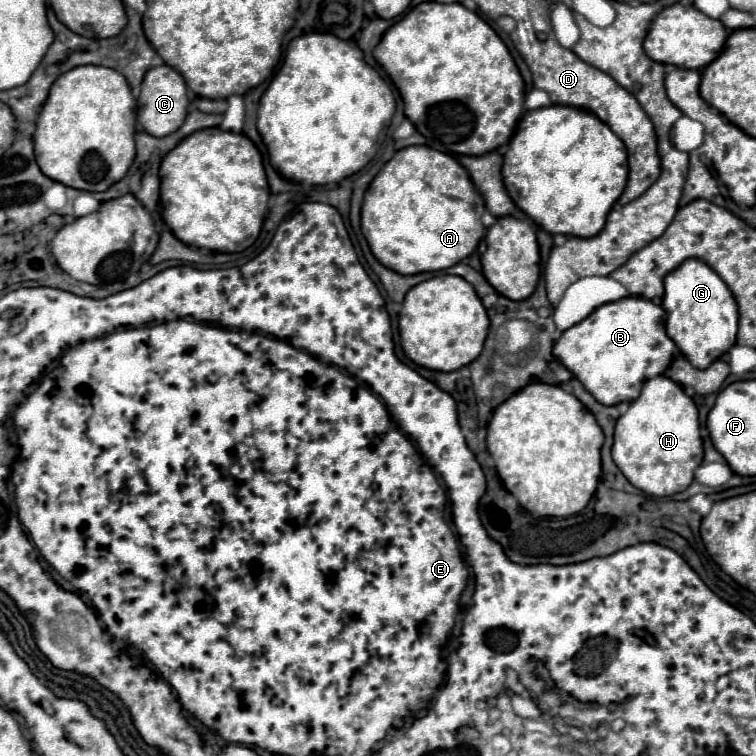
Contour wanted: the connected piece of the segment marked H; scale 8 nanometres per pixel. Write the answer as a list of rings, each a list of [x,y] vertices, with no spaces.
[[[667,376],[647,380],[641,396],[617,420],[613,460],[625,478],[651,496],[671,496],[693,482],[695,468],[703,462],[703,442],[695,402]]]

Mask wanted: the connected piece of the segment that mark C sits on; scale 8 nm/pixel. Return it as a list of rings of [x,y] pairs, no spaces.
[[[167,64],[151,68],[143,78],[141,96],[139,96],[141,108],[137,108],[137,120],[143,124],[145,132],[149,132],[151,136],[157,136],[157,138],[169,136],[171,132],[175,132],[187,116],[187,96],[185,96],[185,92],[187,92],[185,80],[175,68],[169,68]]]

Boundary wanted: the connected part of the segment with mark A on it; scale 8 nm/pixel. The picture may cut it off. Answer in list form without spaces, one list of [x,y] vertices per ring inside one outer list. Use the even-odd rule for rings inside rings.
[[[407,146],[399,150],[375,176],[361,208],[361,230],[367,238],[375,258],[401,274],[437,272],[455,266],[467,258],[485,234],[481,216],[485,212],[485,200],[473,186],[467,170],[449,154],[433,150],[429,146]]]

